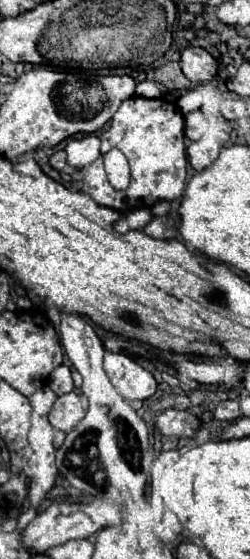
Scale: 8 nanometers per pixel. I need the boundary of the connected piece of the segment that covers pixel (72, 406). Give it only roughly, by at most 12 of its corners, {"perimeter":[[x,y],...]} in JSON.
{"perimeter":[[60,395],[50,409],[50,423],[70,433],[86,415],[80,397]]}

